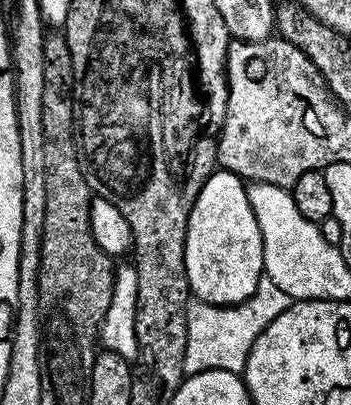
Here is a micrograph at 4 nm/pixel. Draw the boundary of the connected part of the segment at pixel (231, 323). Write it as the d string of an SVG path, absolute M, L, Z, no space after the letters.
M262 275L255 293L238 305L210 305L208 302L195 300L186 310L188 315L188 343L184 347L184 374L199 373L219 369L241 374L248 363L252 343L276 319L276 315L288 311L292 298L272 279Z

